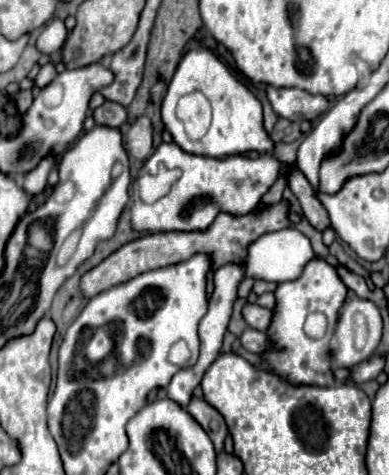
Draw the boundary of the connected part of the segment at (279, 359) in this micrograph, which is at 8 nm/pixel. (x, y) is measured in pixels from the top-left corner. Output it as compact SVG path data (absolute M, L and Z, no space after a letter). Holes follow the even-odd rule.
M313 257L307 265L303 275L297 281L281 283L275 291L275 309L271 309L247 303L243 307L243 319L251 329L267 331L269 347L259 353L269 371L291 385L313 385L313 387L331 387L335 383L333 377L333 365L331 365L331 335L339 317L339 309L343 307L343 301L347 297L347 287L341 281L337 269L329 265L321 257ZM309 313L323 313L327 317L327 333L321 339L309 339L303 333L303 321Z

